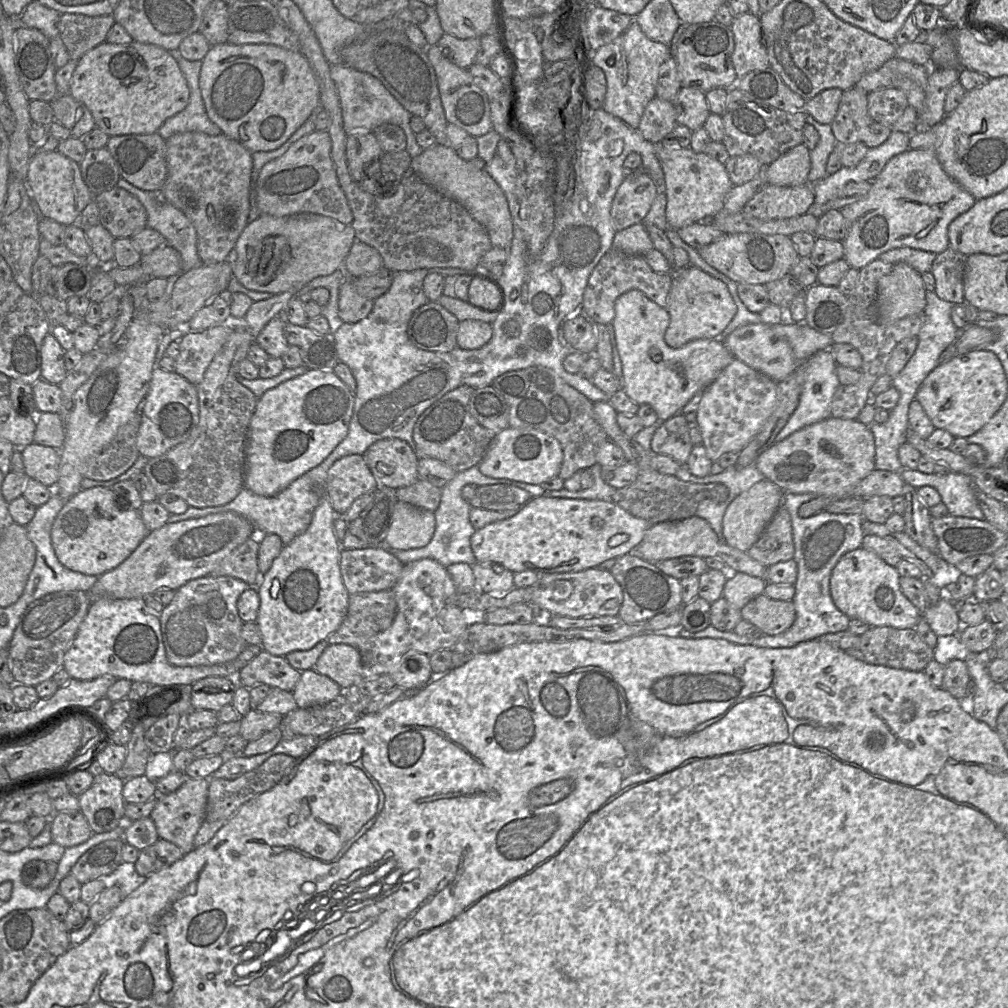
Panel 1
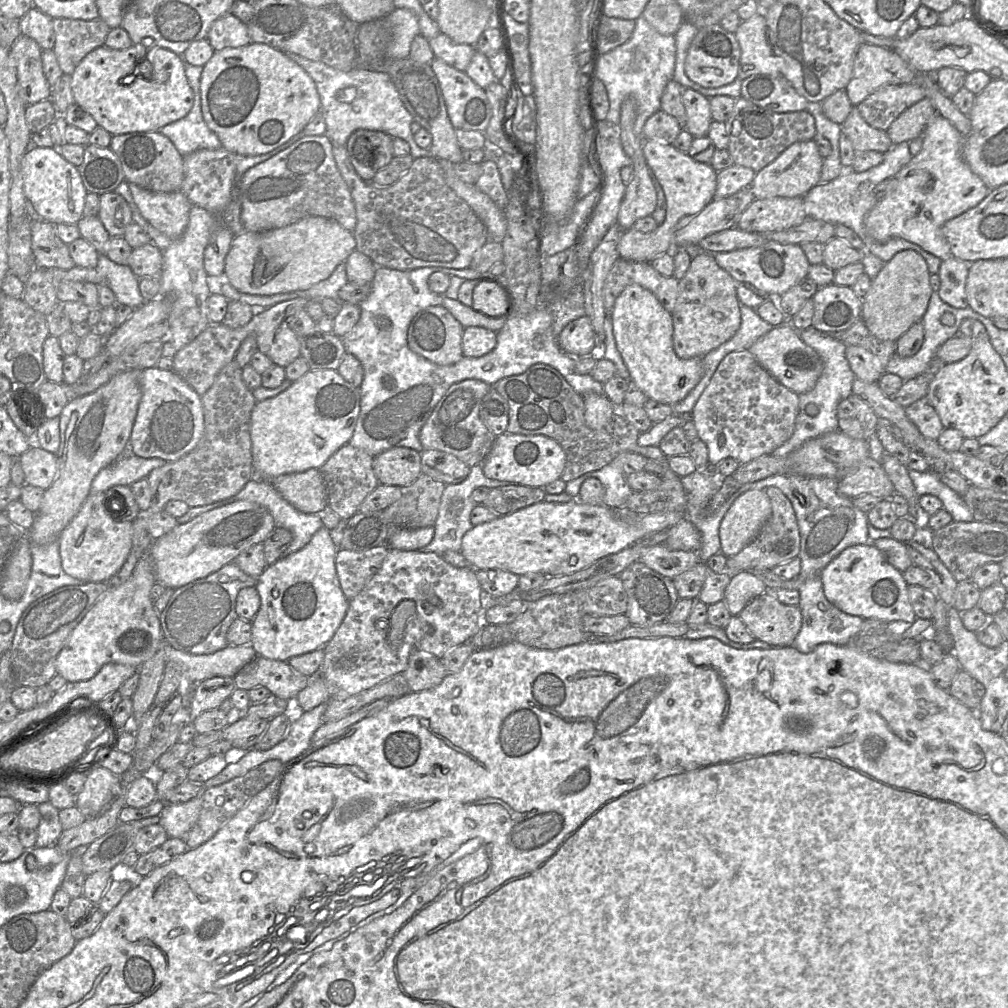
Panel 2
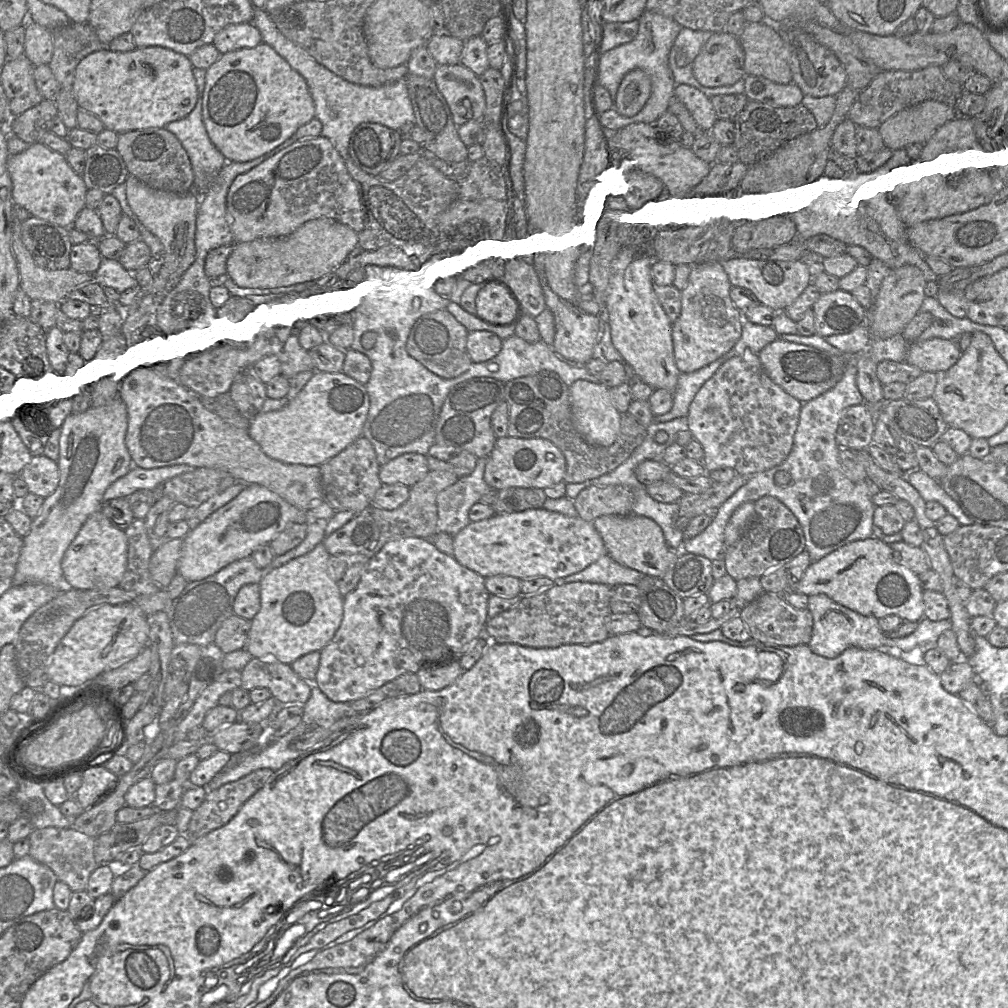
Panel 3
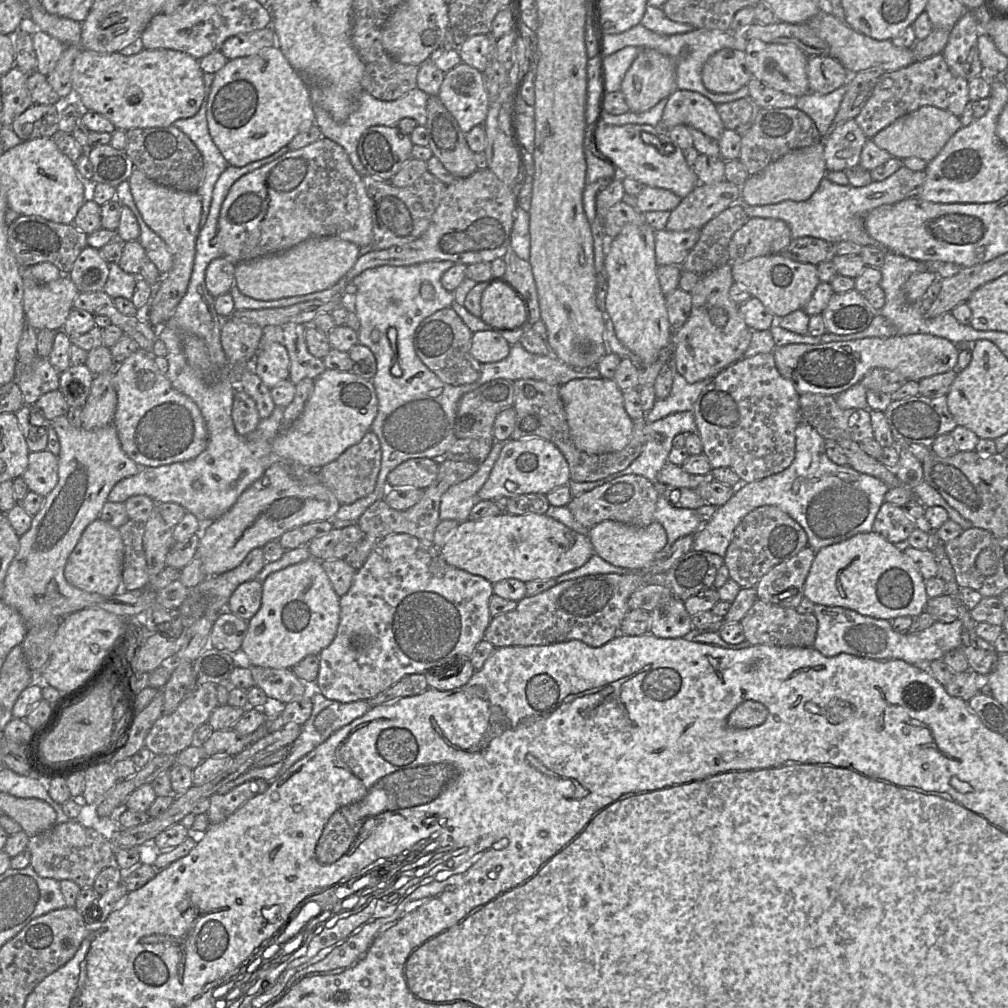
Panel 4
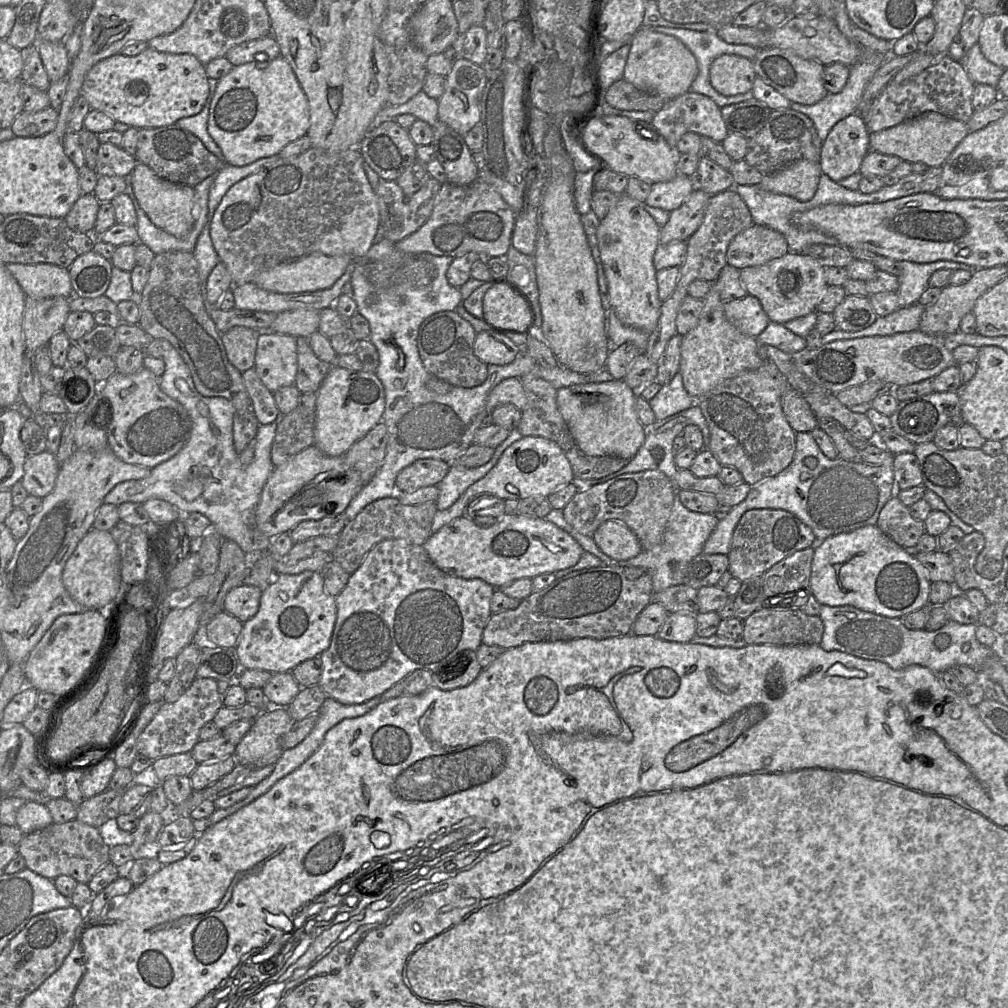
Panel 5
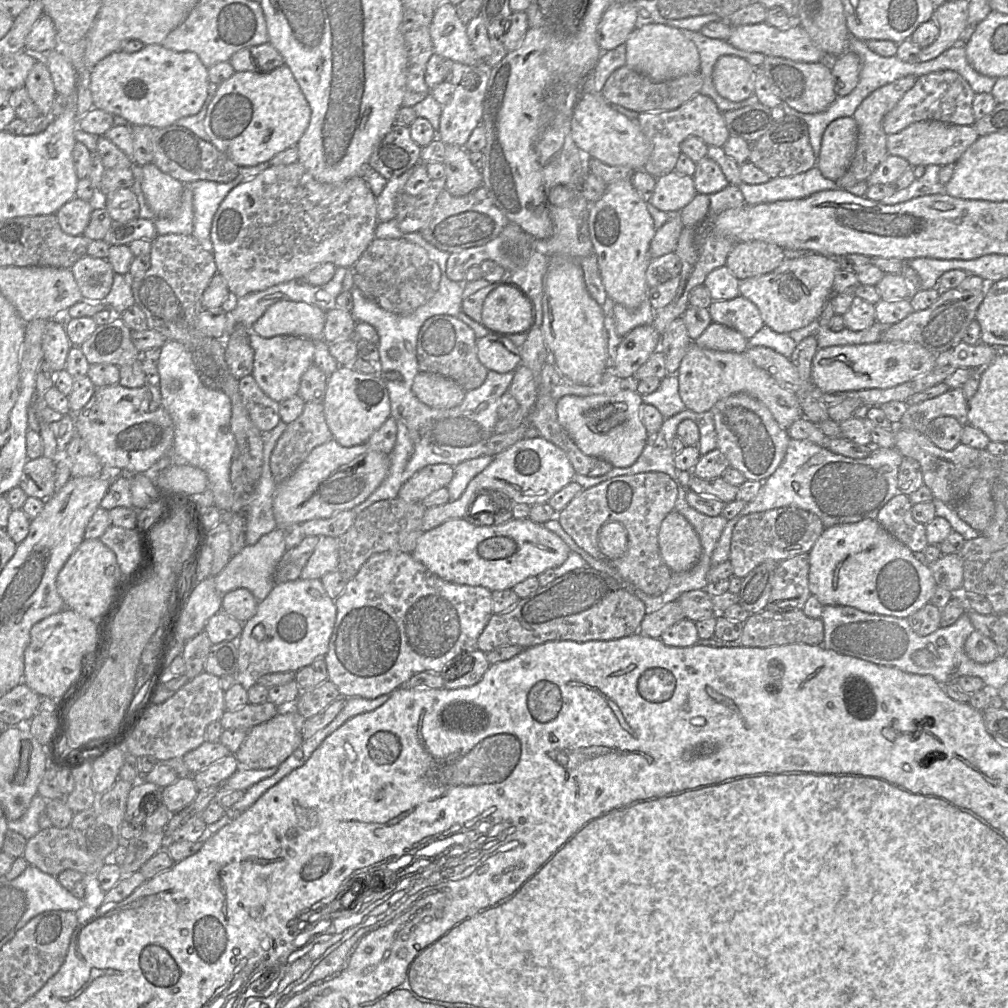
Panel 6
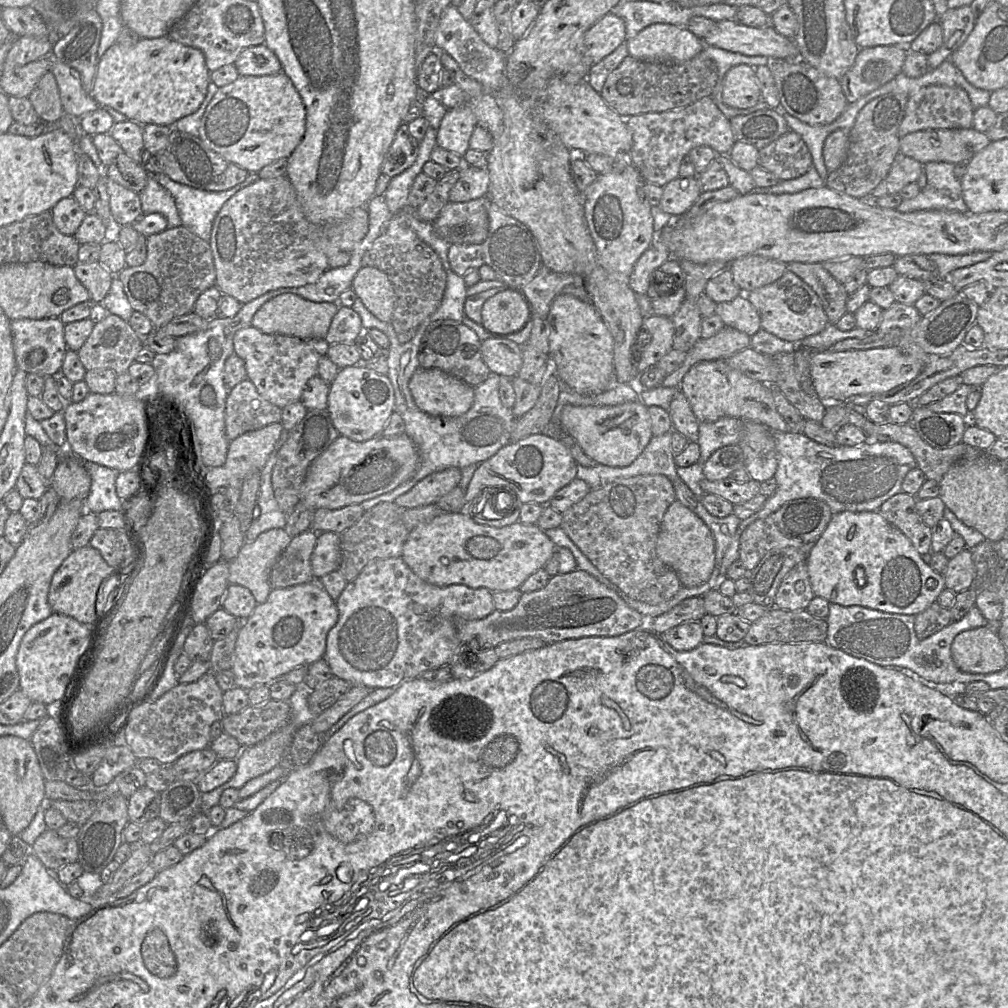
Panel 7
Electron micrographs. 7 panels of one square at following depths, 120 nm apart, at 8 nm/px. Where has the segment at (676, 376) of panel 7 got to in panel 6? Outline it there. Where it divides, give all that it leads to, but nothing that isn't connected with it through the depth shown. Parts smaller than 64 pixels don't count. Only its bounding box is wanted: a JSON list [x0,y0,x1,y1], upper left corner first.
[694,322,749,353]

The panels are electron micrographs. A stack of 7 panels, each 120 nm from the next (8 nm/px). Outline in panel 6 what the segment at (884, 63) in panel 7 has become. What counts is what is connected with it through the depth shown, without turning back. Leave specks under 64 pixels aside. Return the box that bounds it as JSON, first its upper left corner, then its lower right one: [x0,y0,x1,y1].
[830,51,860,97]

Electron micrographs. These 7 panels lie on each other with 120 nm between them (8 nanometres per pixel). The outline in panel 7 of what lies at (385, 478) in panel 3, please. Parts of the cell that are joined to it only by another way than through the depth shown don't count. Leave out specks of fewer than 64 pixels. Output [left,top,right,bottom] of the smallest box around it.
[394,468,461,509]

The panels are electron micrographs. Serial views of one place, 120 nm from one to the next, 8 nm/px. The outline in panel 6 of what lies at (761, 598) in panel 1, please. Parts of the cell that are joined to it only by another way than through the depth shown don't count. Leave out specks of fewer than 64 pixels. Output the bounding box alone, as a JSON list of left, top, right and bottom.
[740,610,824,647]

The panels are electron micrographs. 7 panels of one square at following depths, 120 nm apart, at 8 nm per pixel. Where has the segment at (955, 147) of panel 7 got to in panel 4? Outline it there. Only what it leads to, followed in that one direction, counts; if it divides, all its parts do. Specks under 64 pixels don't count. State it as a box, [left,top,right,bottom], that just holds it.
[870,106,961,162]

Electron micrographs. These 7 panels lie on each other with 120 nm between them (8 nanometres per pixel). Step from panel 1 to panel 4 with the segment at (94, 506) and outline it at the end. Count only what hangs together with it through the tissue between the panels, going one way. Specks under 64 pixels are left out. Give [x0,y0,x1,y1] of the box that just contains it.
[64,520,124,596]

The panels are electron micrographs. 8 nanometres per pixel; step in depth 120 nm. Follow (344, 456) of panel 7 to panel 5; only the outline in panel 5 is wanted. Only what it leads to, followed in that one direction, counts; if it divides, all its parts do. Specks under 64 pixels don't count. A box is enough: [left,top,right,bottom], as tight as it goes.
[256,445,362,538]

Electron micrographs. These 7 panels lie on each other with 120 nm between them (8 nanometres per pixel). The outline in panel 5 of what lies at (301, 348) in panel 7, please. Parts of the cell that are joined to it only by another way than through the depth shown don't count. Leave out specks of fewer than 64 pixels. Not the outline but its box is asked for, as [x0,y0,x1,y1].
[254,334,298,393]

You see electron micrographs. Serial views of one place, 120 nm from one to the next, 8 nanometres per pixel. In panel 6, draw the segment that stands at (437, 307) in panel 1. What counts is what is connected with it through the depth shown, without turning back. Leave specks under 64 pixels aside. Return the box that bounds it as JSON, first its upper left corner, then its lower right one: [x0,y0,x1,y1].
[417,314,488,391]

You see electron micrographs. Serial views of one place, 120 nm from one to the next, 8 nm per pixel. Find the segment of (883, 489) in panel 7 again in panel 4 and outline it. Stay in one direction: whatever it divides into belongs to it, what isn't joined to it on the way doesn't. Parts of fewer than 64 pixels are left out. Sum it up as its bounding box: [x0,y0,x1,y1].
[692,418,889,558]

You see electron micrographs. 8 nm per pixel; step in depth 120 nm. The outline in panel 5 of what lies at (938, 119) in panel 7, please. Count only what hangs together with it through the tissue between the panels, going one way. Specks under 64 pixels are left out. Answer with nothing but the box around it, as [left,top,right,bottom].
[859,54,974,133]

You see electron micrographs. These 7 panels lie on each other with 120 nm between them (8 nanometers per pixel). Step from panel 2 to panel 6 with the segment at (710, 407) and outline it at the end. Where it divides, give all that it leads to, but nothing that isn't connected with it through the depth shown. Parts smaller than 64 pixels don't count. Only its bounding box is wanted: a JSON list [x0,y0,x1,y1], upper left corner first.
[710,393,791,482]

